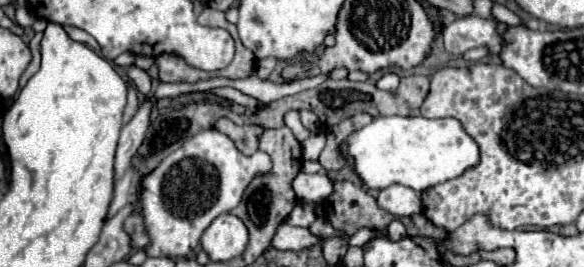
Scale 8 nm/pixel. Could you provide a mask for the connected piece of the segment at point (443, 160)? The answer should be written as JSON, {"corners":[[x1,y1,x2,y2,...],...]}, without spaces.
{"corners":[[387,116,351,132,345,138,345,156,353,160,353,170,367,190,383,190,391,184,403,184,413,190,447,182,461,176,479,162,479,146,461,130,455,118,429,120,423,116]]}

